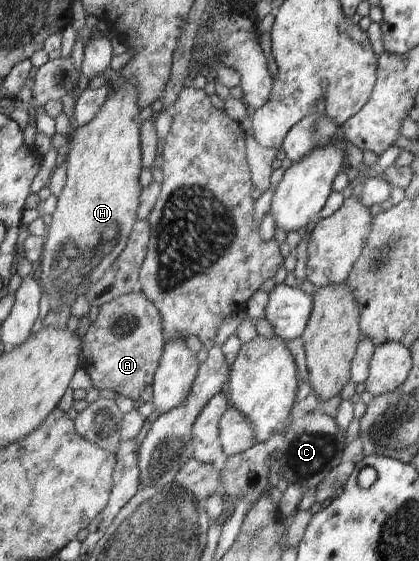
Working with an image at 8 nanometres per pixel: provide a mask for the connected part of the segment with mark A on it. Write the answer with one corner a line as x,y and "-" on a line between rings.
141,291
130,292
99,307
97,319
82,337
82,368
89,374
93,388
109,388
139,403
141,392
153,384
166,341
157,307

